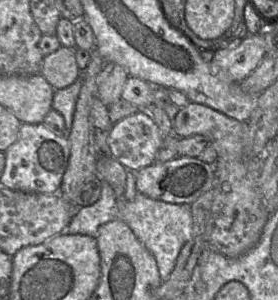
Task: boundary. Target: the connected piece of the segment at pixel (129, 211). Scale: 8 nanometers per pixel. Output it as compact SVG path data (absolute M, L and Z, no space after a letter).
M126 169L124 200L117 200L112 186L107 181L101 180L101 188L100 198L94 204L75 209L75 214L63 232L96 238L100 226L112 220L121 220L130 227L138 240L155 257L161 281L166 281L175 268L183 245L192 236L191 204L168 203L139 193L136 189L135 174L130 169Z

